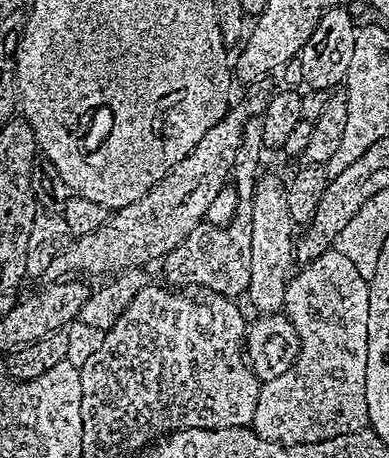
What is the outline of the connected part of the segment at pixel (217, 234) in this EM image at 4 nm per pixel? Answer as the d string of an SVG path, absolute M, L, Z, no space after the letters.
M252 117L245 125L243 136L241 137L241 149L235 158L235 169L233 172L233 186L239 195L239 208L237 208L235 216L227 227L213 227L210 223L204 221L199 224L197 229L193 229L193 233L189 233L189 237L185 237L185 241L181 245L177 245L177 249L173 249L162 260L161 266L167 274L166 282L174 285L179 289L191 289L187 287L204 287L207 293L216 295L225 295L230 297L239 297L244 294L249 285L249 265L253 257L253 221L251 220L251 192L255 190L255 180L257 178L257 170L255 166L259 163L259 151L263 147L263 121L262 118Z

